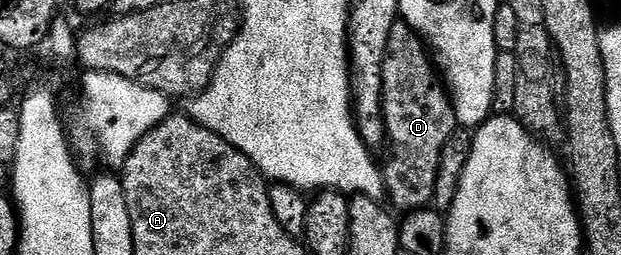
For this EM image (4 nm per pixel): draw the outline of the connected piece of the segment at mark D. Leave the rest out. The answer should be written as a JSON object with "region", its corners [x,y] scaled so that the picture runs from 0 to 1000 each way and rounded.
{"region":[[[641,82],[630,98],[630,145],[623,161],[623,208],[614,259],[614,329],[626,592],[620,639],[617,624],[625,792],[647,812],[652,835],[689,816],[707,710],[713,584],[739,506],[739,486],[736,447],[729,439],[729,392],[718,329],[707,306],[692,188],[655,86]]]}

